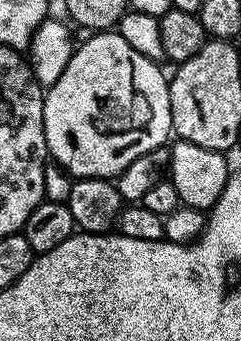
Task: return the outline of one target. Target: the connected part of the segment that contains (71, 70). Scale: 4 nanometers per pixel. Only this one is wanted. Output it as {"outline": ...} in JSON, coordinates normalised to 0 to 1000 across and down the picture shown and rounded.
{"outline":[[[224,50],[199,53],[158,79],[129,114],[129,135],[116,138],[112,155],[129,191],[129,208],[158,235],[166,252],[199,255],[178,287],[174,361],[187,367],[187,402],[199,457],[299,522],[419,522],[465,528],[490,522],[490,513],[531,493],[568,463],[598,457],[635,437],[680,428],[714,393],[714,326],[701,320],[701,232],[697,223],[656,199],[664,196],[639,176],[602,167],[598,158],[573,155],[535,120],[502,109],[481,88],[390,94],[369,120],[324,129],[311,138],[307,106],[290,76],[237,62]]]}

